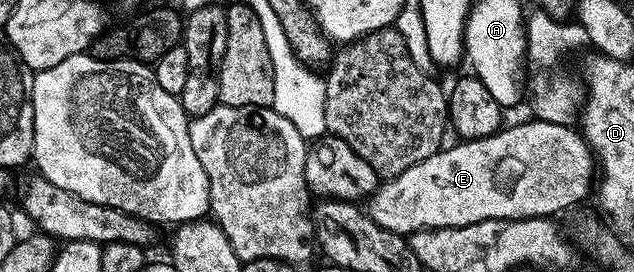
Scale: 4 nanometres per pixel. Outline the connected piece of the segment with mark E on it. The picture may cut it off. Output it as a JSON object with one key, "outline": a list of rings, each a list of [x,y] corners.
{"outline":[[[526,119],[521,125],[512,125],[509,129],[508,126],[502,127],[477,141],[461,140],[456,143],[460,145],[449,144],[430,155],[430,159],[406,167],[402,175],[377,184],[376,192],[367,198],[366,212],[378,227],[386,227],[401,235],[411,235],[423,229],[466,227],[482,220],[555,218],[563,209],[574,208],[591,189],[593,192],[594,178],[598,173],[598,162],[584,140],[583,132],[572,128],[571,124]]]}

